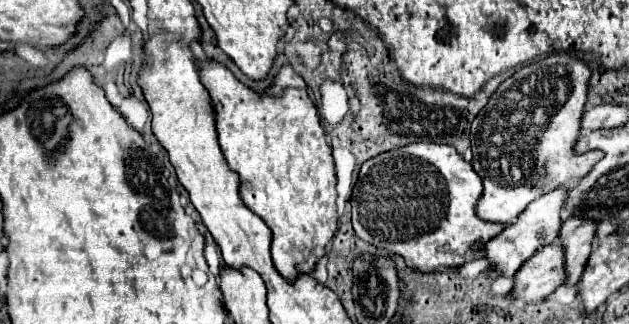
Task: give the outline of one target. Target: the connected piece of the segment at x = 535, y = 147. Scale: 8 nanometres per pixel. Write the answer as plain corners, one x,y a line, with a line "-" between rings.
552,54
538,62
532,62
520,70
516,70
510,78
506,78
498,90
490,96
488,104
480,110
480,114
472,122
472,166
478,176
484,176
484,194
476,206
480,218
488,222
514,222
522,210
534,200
544,196
550,190
560,186
572,186
580,178
584,178
594,164
602,158
600,150
578,154
574,150
580,120
584,114
584,106
588,102
592,70
584,60
578,60
570,54

